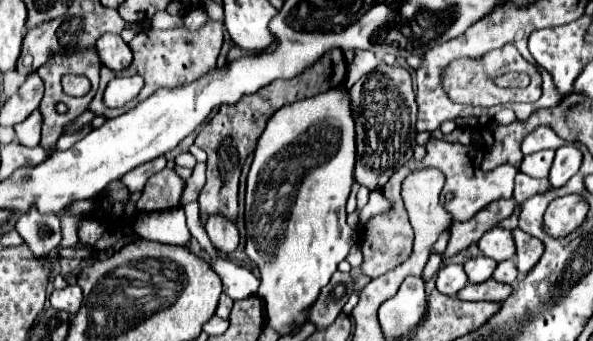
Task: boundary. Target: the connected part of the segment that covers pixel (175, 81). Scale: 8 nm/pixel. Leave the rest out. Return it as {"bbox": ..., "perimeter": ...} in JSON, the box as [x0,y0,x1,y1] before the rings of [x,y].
{"bbox":[89,21,223,119],"perimeter":[[[211,21],[199,29],[199,31],[187,31],[187,29],[173,29],[173,31],[141,31],[128,43],[133,53],[133,61],[123,73],[125,75],[143,75],[145,77],[145,87],[137,95],[135,101],[130,101],[121,109],[109,109],[103,104],[103,93],[105,85],[109,79],[115,77],[115,73],[109,73],[105,65],[101,65],[101,85],[97,90],[97,95],[89,103],[89,111],[95,113],[97,117],[112,119],[133,109],[137,103],[145,101],[149,95],[153,95],[157,89],[175,89],[181,85],[191,85],[199,77],[211,73],[215,69],[221,45],[223,45],[223,25],[219,21]]]}

